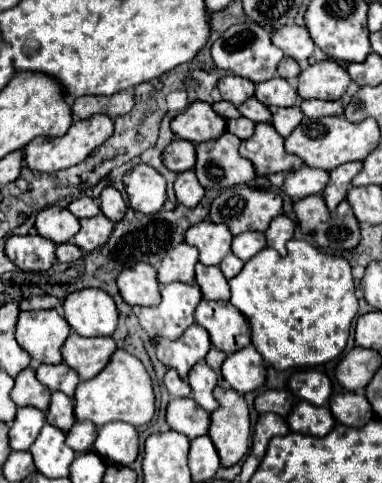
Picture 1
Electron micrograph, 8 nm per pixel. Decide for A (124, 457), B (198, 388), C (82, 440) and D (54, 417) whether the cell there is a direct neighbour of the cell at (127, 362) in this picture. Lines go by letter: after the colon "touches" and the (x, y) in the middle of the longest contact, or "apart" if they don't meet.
A: touches (119, 421)
B: apart
C: touches (89, 421)
D: touches (73, 410)

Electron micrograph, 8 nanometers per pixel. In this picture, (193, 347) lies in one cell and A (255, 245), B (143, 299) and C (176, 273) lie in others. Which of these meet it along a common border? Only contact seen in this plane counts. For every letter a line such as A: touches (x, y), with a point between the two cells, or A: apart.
A: apart
B: apart
C: apart

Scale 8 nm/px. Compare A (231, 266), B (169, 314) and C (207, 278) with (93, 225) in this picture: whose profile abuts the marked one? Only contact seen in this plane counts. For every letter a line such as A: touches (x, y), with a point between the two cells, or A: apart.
A: apart
B: apart
C: apart

